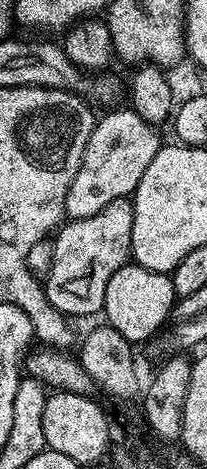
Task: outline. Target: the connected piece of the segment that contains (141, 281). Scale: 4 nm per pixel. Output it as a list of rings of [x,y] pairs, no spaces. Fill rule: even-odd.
[[[127,263],[108,279],[108,291],[104,291],[105,324],[111,325],[124,339],[132,343],[146,341],[159,336],[162,324],[171,320],[176,304],[174,279],[171,274],[148,271],[148,267],[137,263]],[[159,328],[159,329],[158,329]]]

